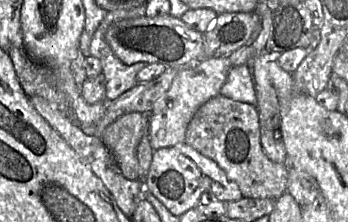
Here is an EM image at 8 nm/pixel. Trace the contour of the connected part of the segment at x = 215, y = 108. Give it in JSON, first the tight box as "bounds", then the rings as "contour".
{"bounds":[185,95,287,199],"contour":[[[218,95],[204,103],[190,121],[185,143],[213,160],[234,181],[245,198],[278,199],[287,188],[287,163],[274,163],[264,153],[260,139],[259,113],[256,106]]]}

